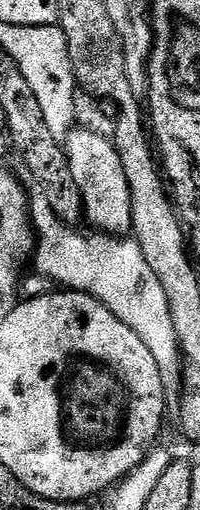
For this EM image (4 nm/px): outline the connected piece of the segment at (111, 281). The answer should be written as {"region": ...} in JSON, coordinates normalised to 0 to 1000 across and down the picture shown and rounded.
{"region":[[[270,425],[190,431],[185,453],[205,467],[185,476],[195,531],[235,547],[280,547],[320,565],[405,571],[505,590],[585,620],[705,669],[725,669],[765,708],[785,708],[815,741],[820,761],[890,761],[905,751],[905,690],[885,653],[865,645],[845,590],[785,535],[745,527],[725,496],[705,496],[690,476],[655,465],[560,465],[535,457],[390,461],[340,439],[300,437]]]}

